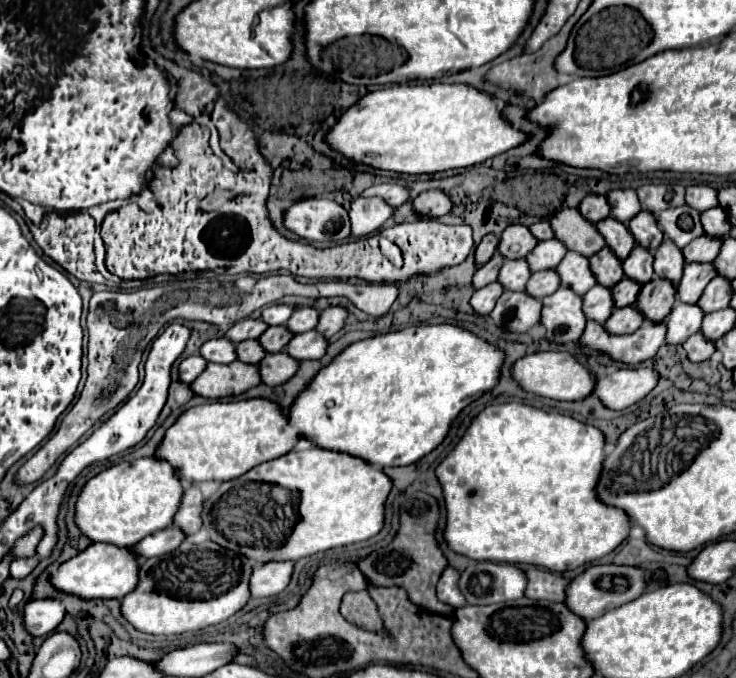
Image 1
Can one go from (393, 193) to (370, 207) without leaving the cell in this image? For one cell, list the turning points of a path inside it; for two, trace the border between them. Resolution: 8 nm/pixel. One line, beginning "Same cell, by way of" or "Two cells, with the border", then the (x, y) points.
Two cells, with the border (360, 197), (377, 197), (380, 198), (380, 201), (385, 201), (389, 206), (396, 208)

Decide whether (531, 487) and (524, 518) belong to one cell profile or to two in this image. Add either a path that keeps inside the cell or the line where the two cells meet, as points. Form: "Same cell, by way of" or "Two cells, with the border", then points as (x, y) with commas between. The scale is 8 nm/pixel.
Same cell, by way of (525, 513)

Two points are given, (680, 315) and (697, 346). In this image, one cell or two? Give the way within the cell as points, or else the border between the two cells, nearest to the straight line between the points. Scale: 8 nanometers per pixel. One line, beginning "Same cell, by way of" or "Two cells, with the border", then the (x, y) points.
Two cells, with the border (683, 345), (691, 336), (698, 334), (700, 331)

